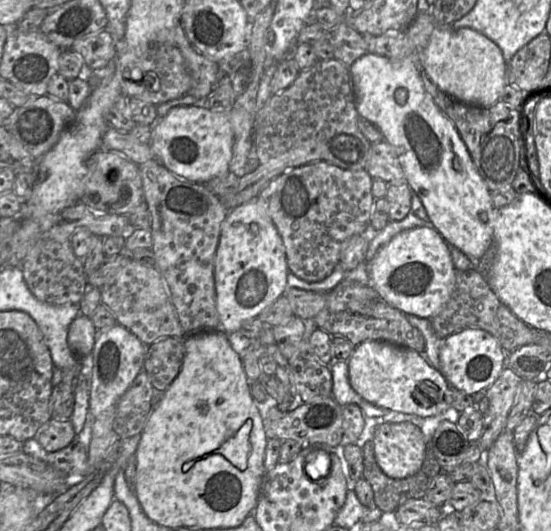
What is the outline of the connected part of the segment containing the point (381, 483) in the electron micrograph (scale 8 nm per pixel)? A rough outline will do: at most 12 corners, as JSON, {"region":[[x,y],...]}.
{"region":[[373,440],[364,443],[362,478],[373,503],[392,512],[423,498],[442,472],[431,447],[419,470],[400,479],[378,466]]}

